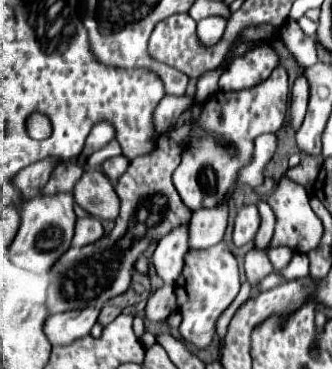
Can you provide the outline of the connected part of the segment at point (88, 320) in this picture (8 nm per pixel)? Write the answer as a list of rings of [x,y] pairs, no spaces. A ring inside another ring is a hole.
[[[83,308],[83,310],[69,310],[61,314],[51,314],[45,322],[45,334],[53,346],[69,344],[87,336],[97,322],[99,308]]]

